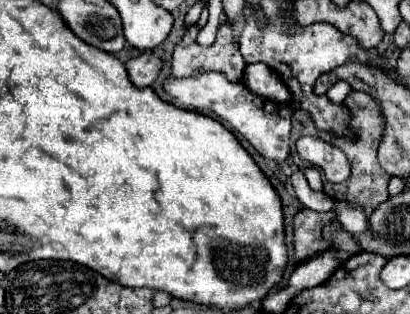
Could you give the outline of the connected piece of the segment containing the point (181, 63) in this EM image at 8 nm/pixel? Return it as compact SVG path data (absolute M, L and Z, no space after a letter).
M197 24L191 26L187 30L187 34L183 36L183 40L175 46L175 52L171 58L171 74L177 78L183 78L183 76L193 76L193 74L217 70L217 72L223 72L231 82L242 82L246 64L237 44L234 43L232 32L231 26L221 24L217 30L215 42L211 46L201 46L201 44L197 44L199 26Z

